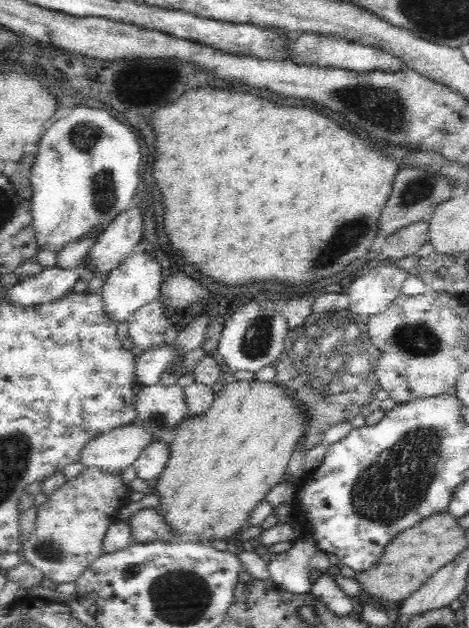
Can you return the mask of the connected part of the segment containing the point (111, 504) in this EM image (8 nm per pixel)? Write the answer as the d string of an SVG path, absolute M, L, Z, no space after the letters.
M84 467L75 478L66 480L59 488L56 488L50 495L46 496L46 501L36 511L36 523L34 530L27 542L21 546L22 555L26 557L26 561L29 561L34 567L38 568L44 574L44 577L52 579L55 583L70 583L70 581L76 581L76 577L79 576L84 569L88 569L88 565L102 554L102 548L100 548L102 535L104 535L104 531L106 531L106 527L108 527L108 525L118 521L113 517L115 515L115 511L120 509L123 505L126 505L126 503L130 503L129 495L131 491L131 488L124 485L122 482L120 473L108 472L106 470L102 470L102 468Z

